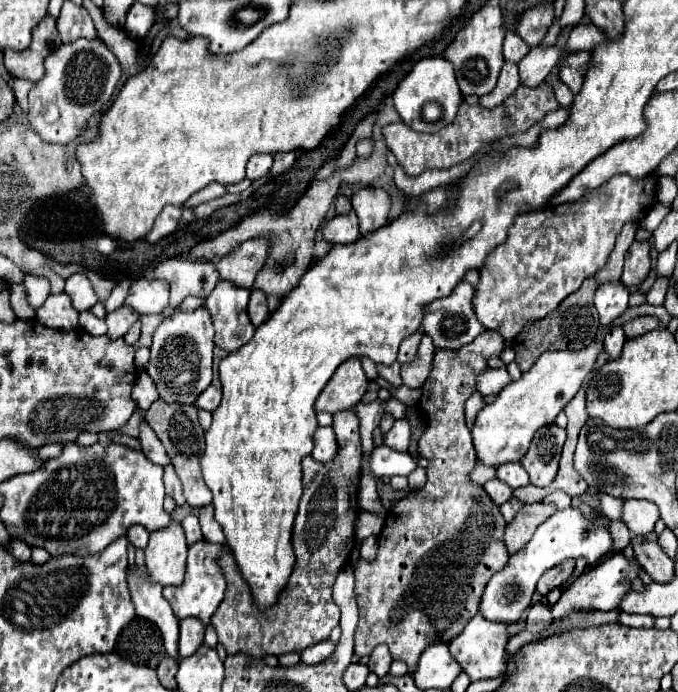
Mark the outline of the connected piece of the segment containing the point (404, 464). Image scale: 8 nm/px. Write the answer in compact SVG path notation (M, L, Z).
M385 445L375 447L369 459L369 467L373 469L375 477L393 477L393 475L409 475L417 463L409 453L393 451Z

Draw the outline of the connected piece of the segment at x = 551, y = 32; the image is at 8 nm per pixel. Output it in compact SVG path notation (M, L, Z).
M555 19L553 24L549 28L547 35L542 40L539 46L541 48L545 48L547 46L554 45L561 30L561 23L559 23L559 19Z

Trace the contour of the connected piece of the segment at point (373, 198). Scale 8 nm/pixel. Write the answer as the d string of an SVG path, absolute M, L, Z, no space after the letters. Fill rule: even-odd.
M357 189L351 195L353 209L359 217L359 231L361 235L379 229L387 221L387 213L391 207L391 195L383 189Z

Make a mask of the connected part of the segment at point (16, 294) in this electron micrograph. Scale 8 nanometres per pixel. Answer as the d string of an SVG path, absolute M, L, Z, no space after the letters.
M13 283L11 285L11 307L17 315L17 319L33 319L33 307L29 307L27 303L27 291L23 283Z

